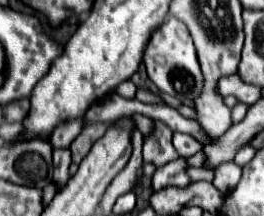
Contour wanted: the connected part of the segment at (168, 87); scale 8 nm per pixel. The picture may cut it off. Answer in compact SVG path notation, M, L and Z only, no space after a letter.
M169 17L149 39L147 49L145 49L145 57L143 63L147 67L147 75L149 79L159 87L159 91L173 95L177 99L181 99L183 103L191 103L193 99L197 99L203 91L203 73L197 61L197 53L193 47L193 39L185 27L185 23L181 23L175 17Z

